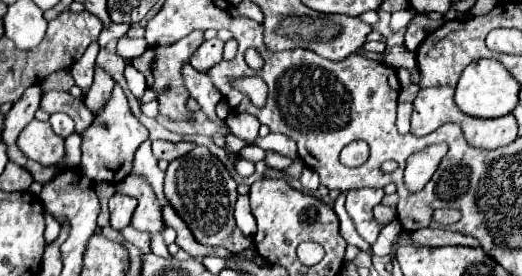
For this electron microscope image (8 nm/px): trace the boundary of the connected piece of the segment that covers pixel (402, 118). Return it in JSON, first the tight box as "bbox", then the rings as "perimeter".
{"bbox":[397,103,413,135],"perimeter":[[[399,103],[399,109],[397,109],[397,131],[399,131],[401,135],[409,133],[411,109],[413,109],[413,105],[411,105],[411,103]]]}

